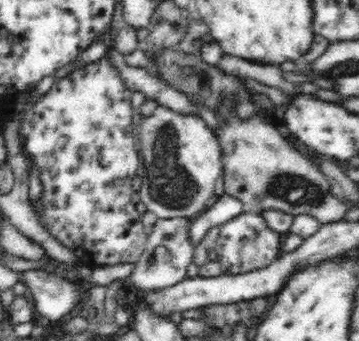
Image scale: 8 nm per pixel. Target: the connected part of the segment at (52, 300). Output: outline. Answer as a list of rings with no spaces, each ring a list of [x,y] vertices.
[[[44,270],[20,271],[16,272],[16,276],[34,296],[37,315],[45,316],[54,323],[61,322],[63,316],[79,301],[79,291],[74,283],[64,281]]]

